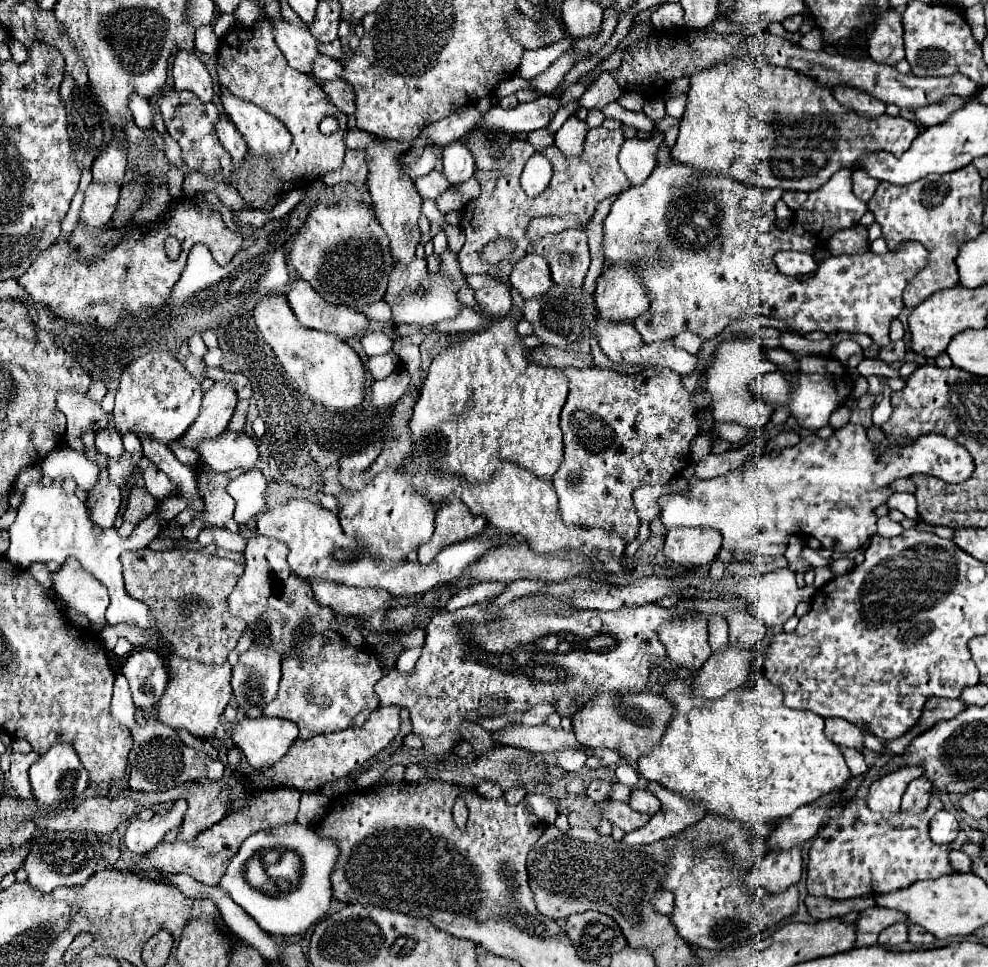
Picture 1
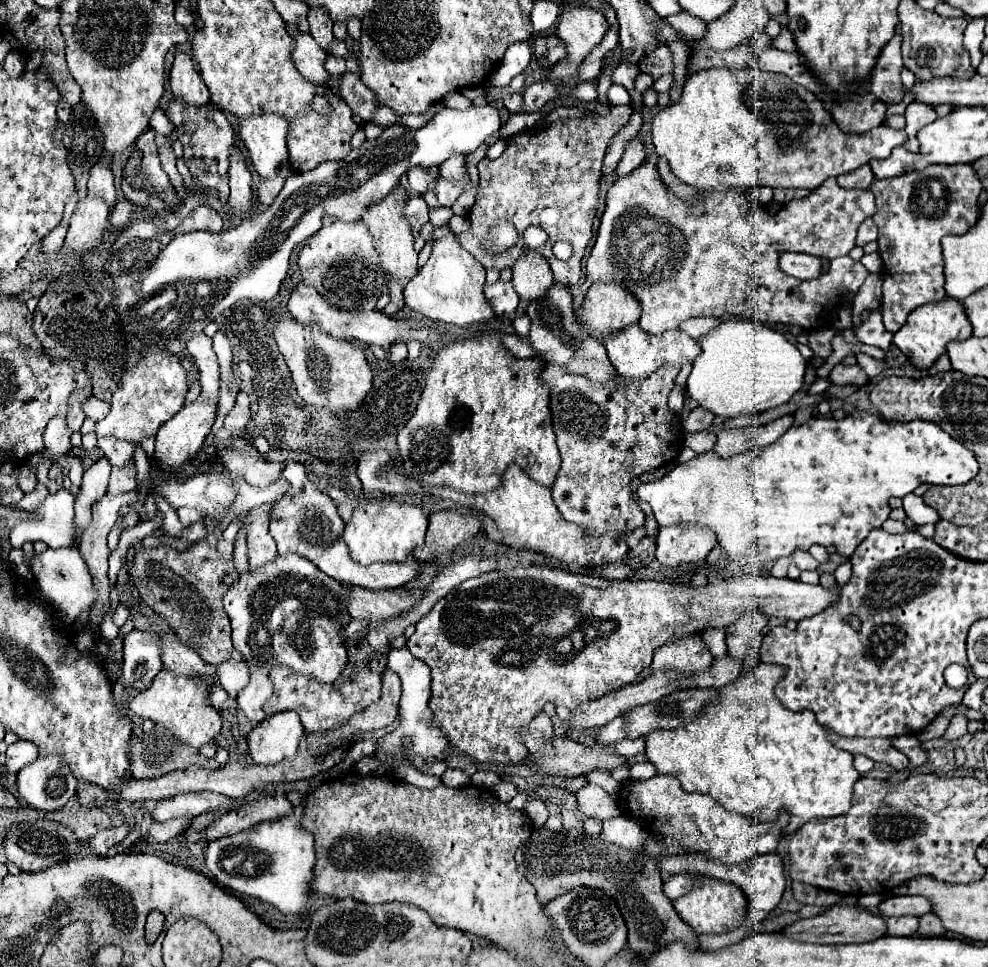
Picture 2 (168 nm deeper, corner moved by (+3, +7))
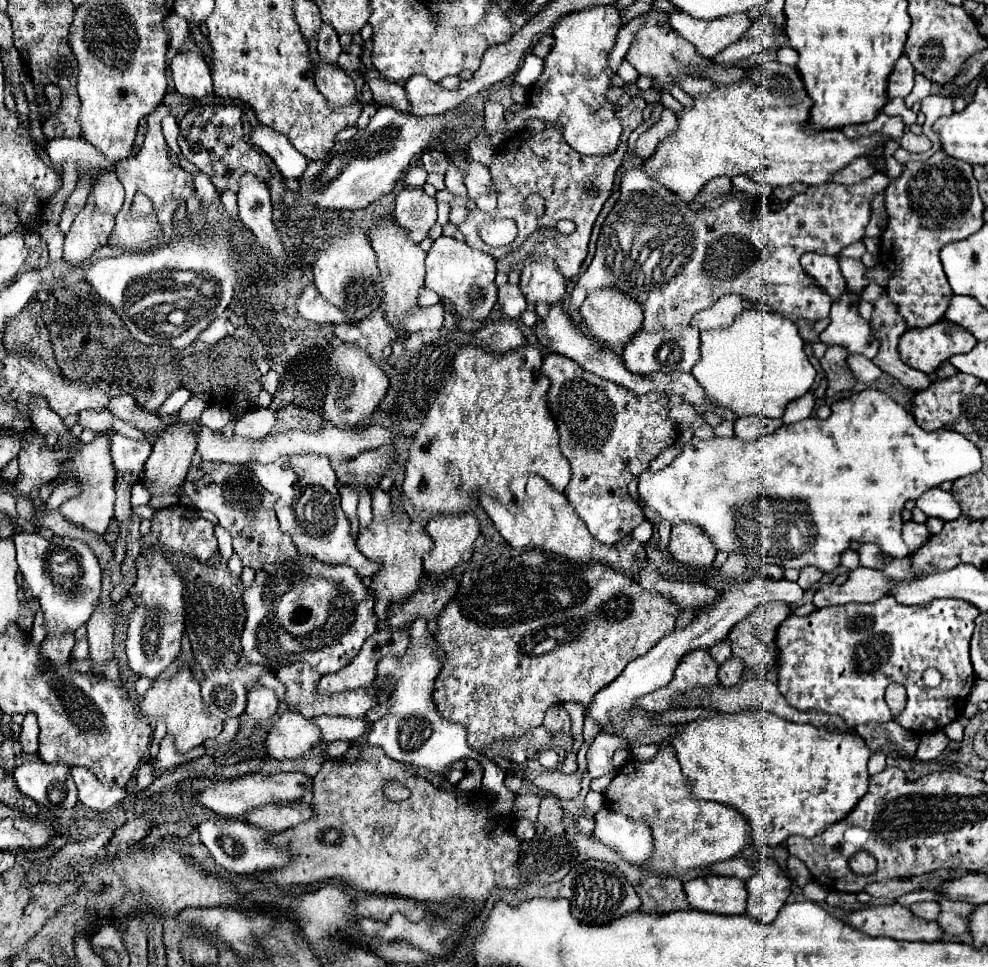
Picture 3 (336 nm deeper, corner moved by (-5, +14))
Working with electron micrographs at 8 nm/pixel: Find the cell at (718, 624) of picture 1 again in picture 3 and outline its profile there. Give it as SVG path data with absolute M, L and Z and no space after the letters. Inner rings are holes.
M726 638L726 640L720 640L720 642L716 642L712 648L710 648L710 654L712 654L712 658L718 662L718 664L722 664L724 660L728 660L732 654L730 654L730 640Z

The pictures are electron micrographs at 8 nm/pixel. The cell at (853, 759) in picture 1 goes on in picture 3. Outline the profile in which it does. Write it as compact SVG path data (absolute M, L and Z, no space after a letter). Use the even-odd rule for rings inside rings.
M878 752L878 754L872 754L870 760L868 760L868 772L870 774L878 774L886 768L886 754L884 752Z

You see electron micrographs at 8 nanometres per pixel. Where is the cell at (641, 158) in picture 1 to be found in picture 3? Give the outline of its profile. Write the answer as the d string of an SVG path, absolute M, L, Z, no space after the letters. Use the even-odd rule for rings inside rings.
M664 110L660 122L656 122L648 132L640 134L636 142L636 154L646 160L656 152L656 146L662 142L664 136L668 136L676 126L676 114L672 110Z

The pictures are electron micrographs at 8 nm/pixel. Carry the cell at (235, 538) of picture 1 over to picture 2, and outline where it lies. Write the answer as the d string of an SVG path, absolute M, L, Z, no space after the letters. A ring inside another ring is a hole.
M180 507L178 509L178 517L180 517L180 523L186 527L186 525L192 525L196 521L204 521L200 513L196 513L196 509L188 509L188 507Z

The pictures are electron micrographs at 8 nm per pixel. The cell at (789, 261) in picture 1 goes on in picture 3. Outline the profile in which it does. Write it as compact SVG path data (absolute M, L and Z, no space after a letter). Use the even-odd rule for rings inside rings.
M806 252L800 258L804 272L814 276L816 284L828 290L828 294L838 300L846 288L846 280L838 268L838 260L834 256L822 256L816 252Z

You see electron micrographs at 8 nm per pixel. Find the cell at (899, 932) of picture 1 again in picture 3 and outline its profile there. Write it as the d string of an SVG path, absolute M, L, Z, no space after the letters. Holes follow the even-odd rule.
M916 902L916 904L910 904L908 908L910 908L910 912L914 916L918 916L922 920L928 920L928 922L936 920L938 918L938 912L940 912L938 902Z

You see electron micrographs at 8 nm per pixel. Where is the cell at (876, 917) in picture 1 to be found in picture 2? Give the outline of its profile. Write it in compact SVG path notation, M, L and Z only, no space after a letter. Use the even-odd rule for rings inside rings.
M892 895L890 899L878 905L882 917L896 917L896 915L916 915L922 917L924 913L932 911L932 901L924 895Z

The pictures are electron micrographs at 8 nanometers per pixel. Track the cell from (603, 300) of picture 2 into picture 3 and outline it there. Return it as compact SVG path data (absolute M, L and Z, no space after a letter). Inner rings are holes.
M600 288L588 294L580 306L580 314L590 328L590 334L606 342L614 352L622 352L624 344L642 328L642 306L618 288Z

